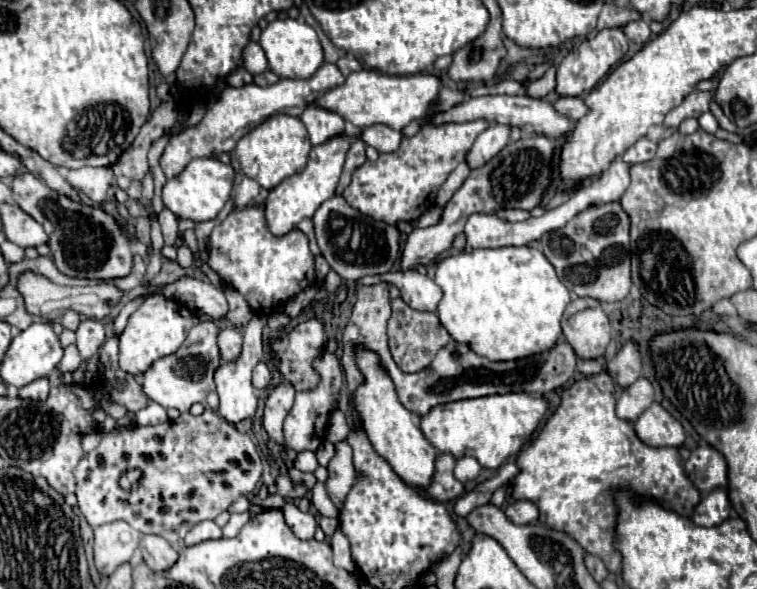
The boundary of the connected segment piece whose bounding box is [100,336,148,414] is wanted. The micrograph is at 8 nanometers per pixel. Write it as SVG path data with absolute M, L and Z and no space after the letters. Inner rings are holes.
M110 336L100 348L100 362L104 364L104 378L110 390L110 396L126 406L130 414L148 406L148 398L142 392L142 386L134 380L132 374L120 370L118 366L118 336Z

